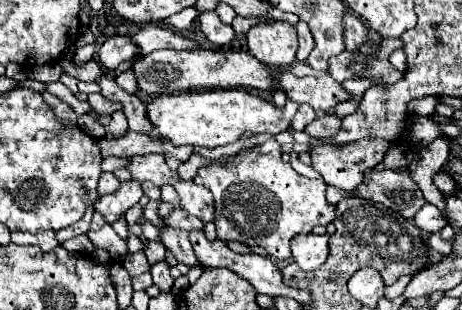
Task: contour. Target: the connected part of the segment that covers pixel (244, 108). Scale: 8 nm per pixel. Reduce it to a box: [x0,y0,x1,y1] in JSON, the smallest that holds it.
[148,89,299,147]

